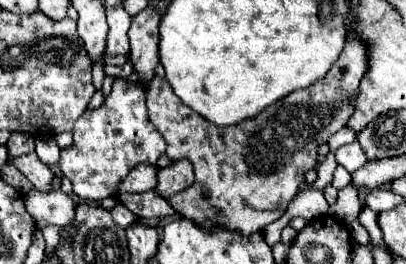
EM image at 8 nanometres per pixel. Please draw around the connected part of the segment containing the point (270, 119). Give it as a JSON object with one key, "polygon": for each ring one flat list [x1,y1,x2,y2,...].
{"polygon":[[351,38,325,78,303,90,291,92,267,106,255,118,225,128,209,126,205,118,193,114,187,106,181,106,181,102,173,98,169,82,155,76,147,86,149,120,165,138,167,156,171,160,187,158,195,166,193,186,167,202,181,216,203,228,219,226,245,236,261,232,267,224,279,220,299,186,305,182,303,174,315,168,317,148,337,130,345,128,345,122,353,112,349,98,357,92,365,66,365,44]]}

